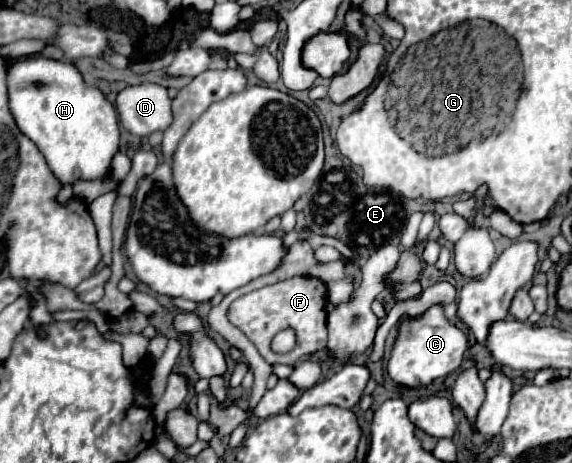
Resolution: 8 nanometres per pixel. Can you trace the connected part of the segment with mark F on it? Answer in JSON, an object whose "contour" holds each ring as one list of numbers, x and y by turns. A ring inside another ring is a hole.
{"contour":[[297,275,297,277,267,285,263,289,251,291,251,293,235,299,227,311,227,319,247,335,247,339,259,349,261,357,267,363,271,363,271,365,283,363,283,365,293,367,301,357,313,355,313,353,325,349,325,345,327,345,325,303,327,303,325,283,317,277],[287,327,297,331,297,347,285,355,277,355,269,349,269,343,275,337,275,333,279,333,281,329,287,329]]}

